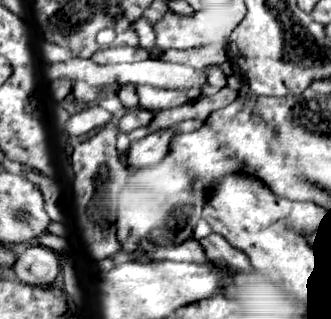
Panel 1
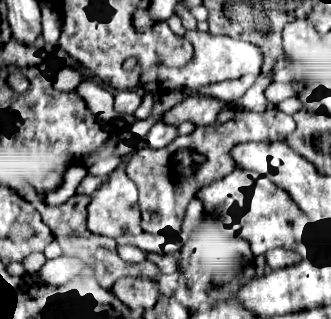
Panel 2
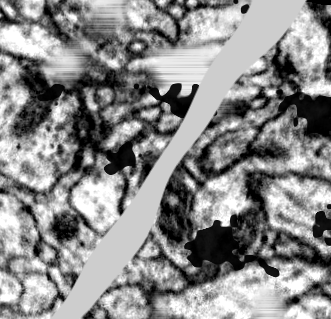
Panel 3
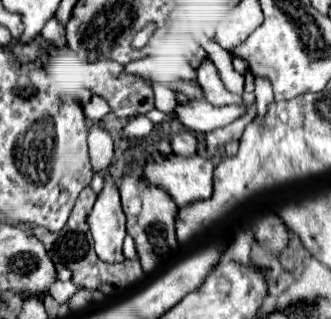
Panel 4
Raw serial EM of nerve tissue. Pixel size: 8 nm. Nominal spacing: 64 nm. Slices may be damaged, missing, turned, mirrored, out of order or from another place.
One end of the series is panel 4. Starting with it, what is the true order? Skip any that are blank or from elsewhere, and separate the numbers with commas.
4, 1, 3, 2

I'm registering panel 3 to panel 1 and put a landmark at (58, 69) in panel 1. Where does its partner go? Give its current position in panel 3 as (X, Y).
(99, 79)

